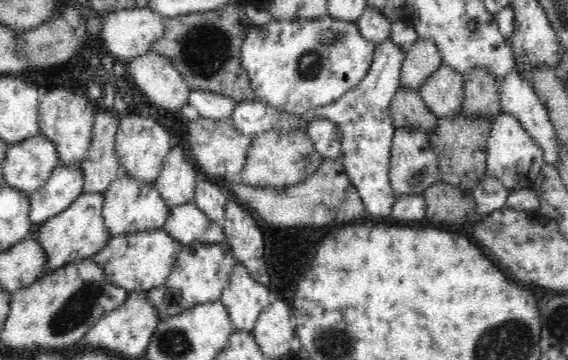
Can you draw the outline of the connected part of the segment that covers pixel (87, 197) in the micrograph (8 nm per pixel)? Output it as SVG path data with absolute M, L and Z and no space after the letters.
M83 192L65 211L50 217L39 226L36 237L46 254L45 273L53 273L65 265L93 258L97 251L105 248L112 236L103 220L103 201L105 198L102 193Z

